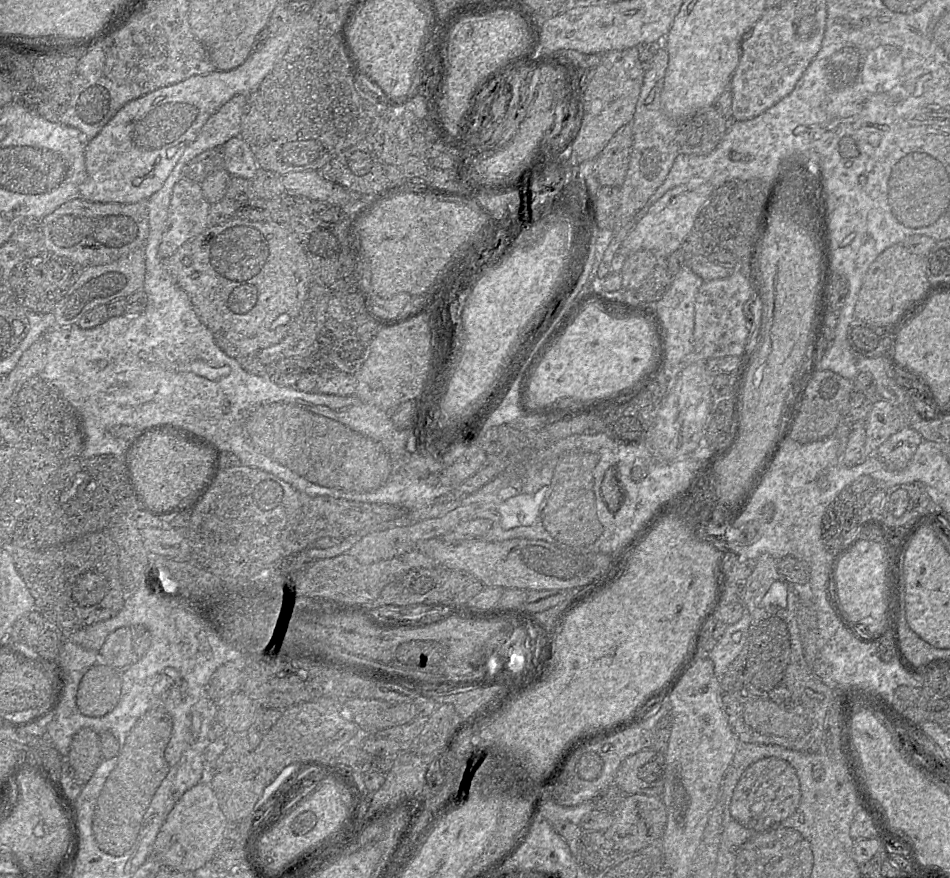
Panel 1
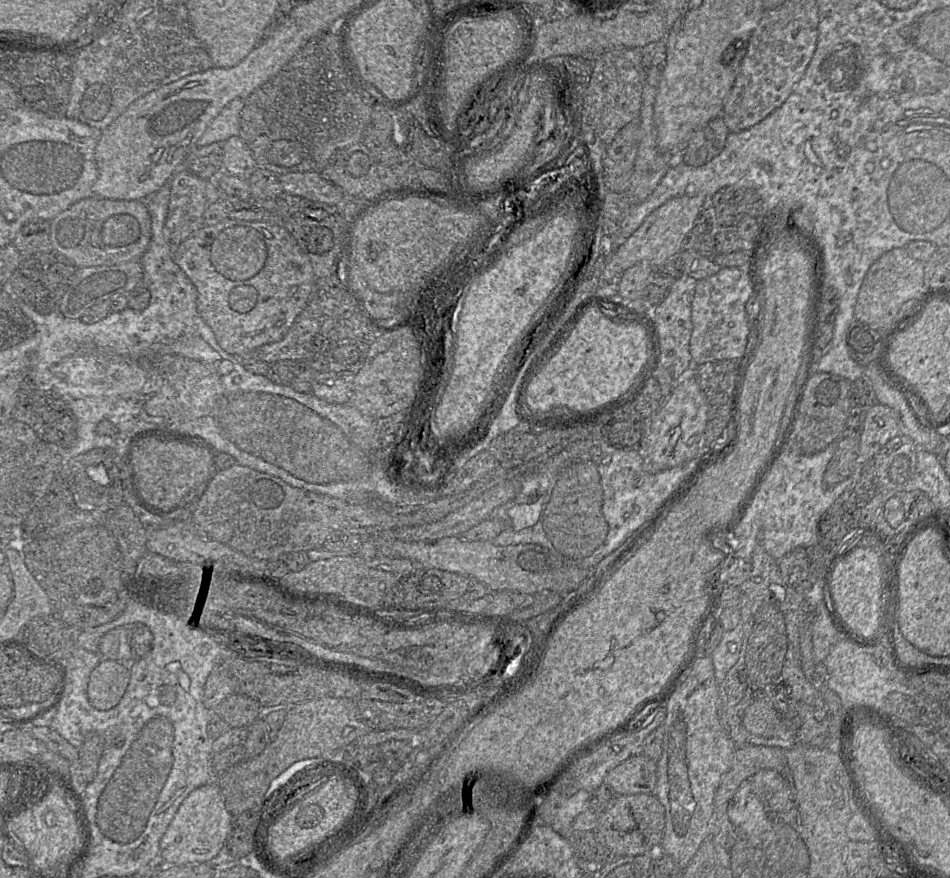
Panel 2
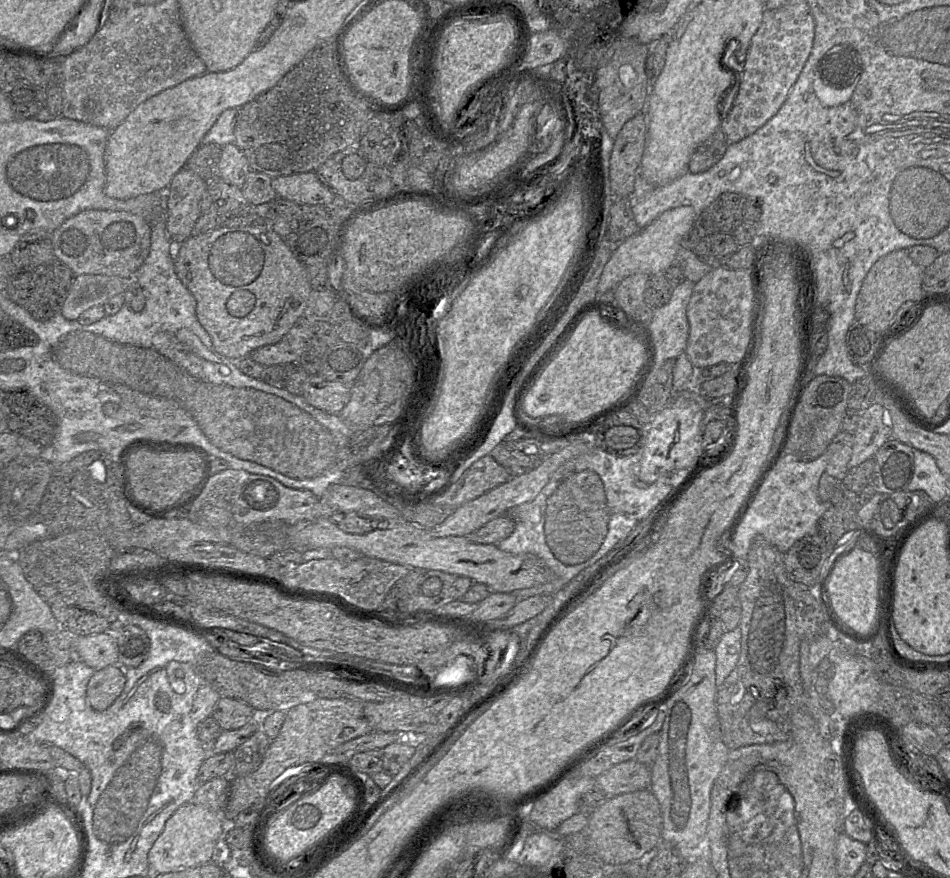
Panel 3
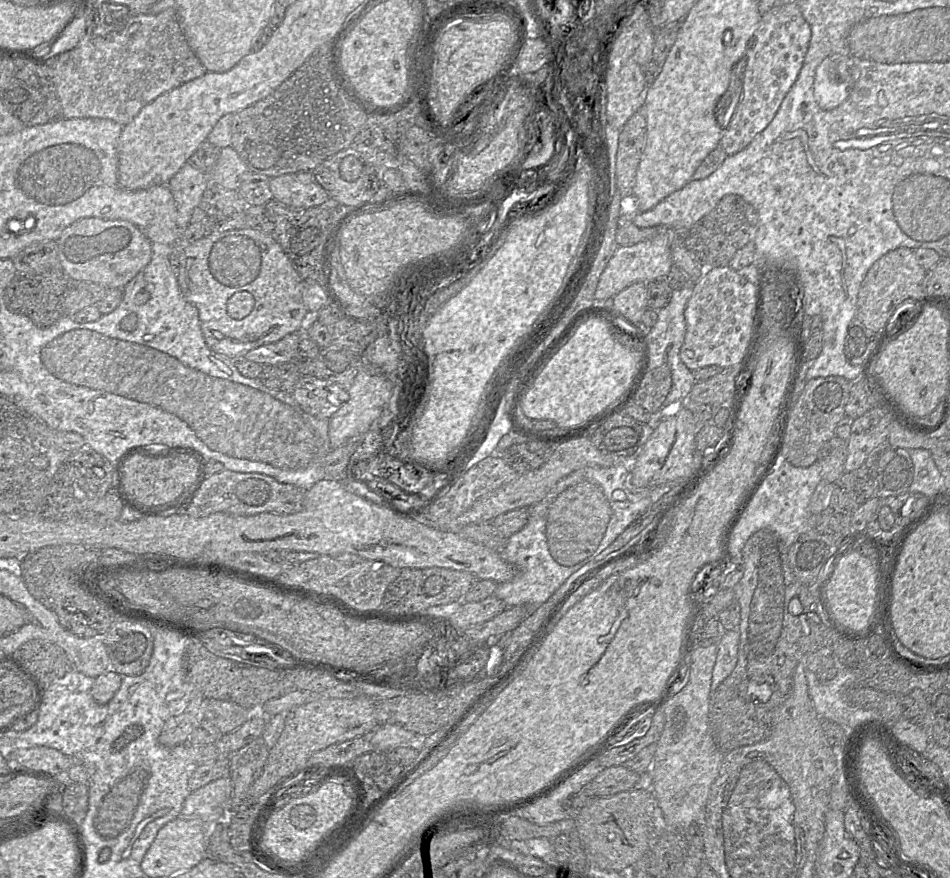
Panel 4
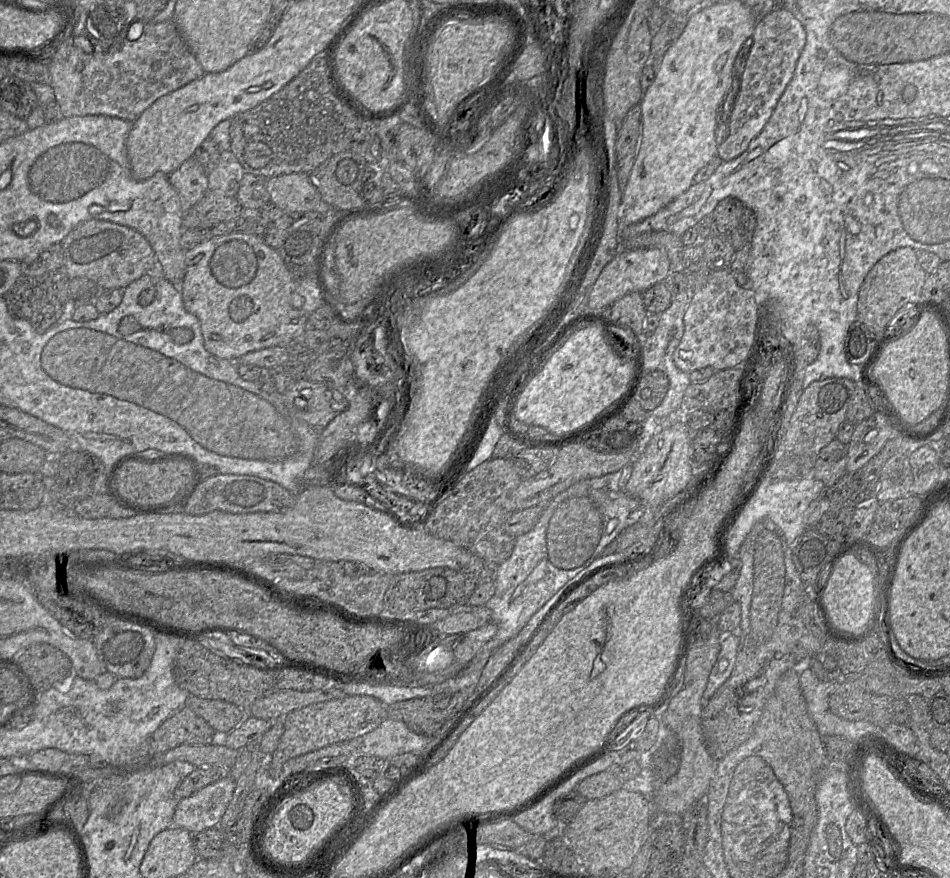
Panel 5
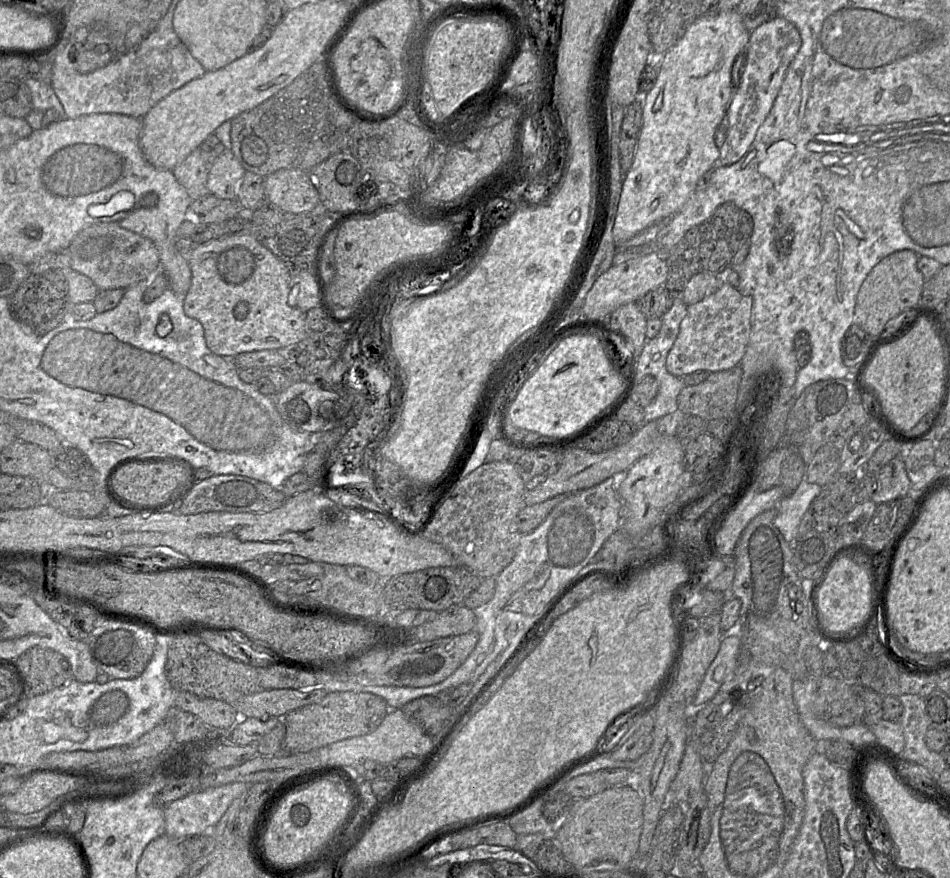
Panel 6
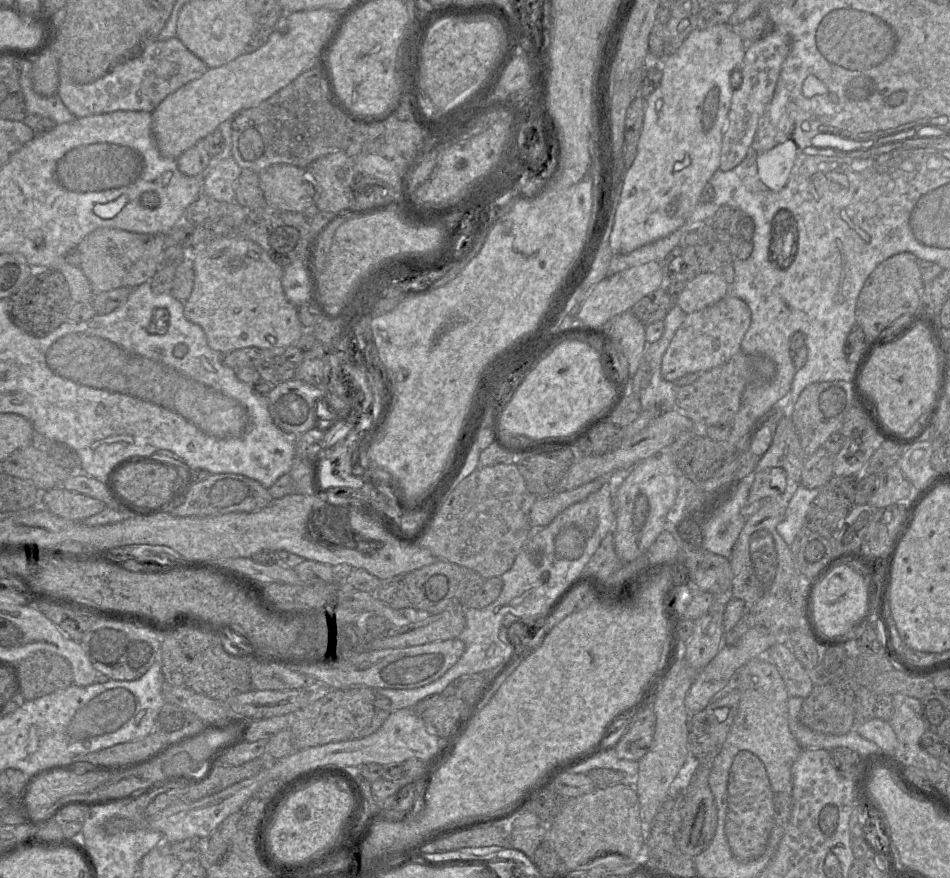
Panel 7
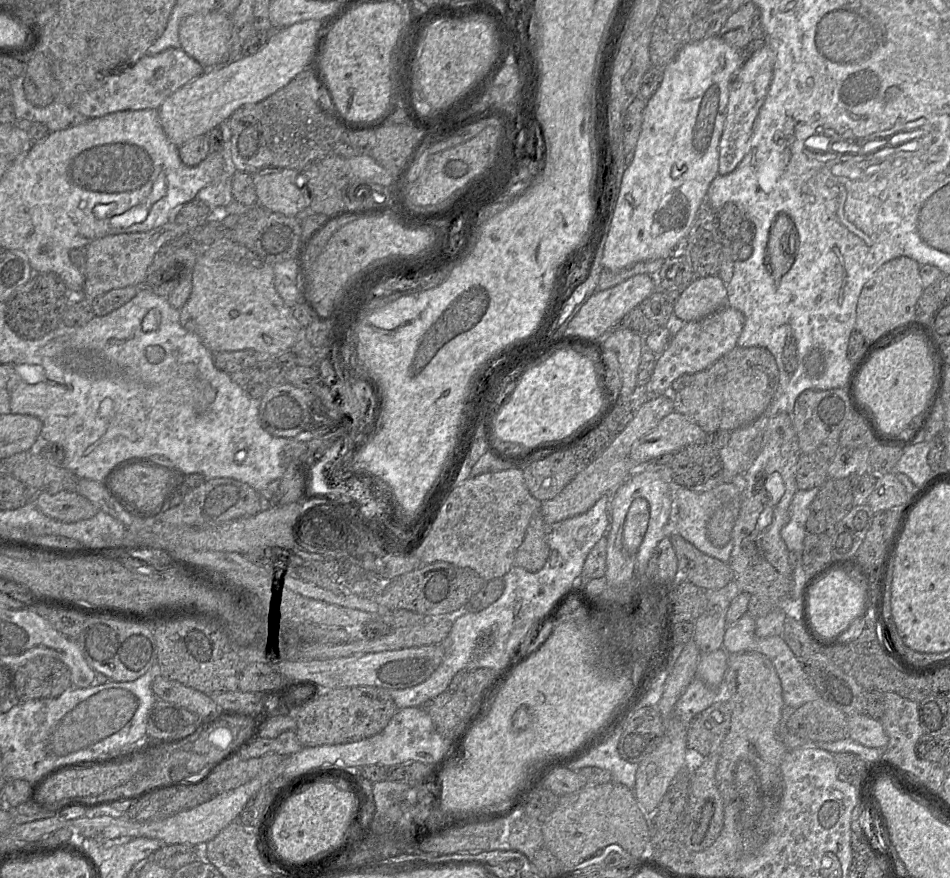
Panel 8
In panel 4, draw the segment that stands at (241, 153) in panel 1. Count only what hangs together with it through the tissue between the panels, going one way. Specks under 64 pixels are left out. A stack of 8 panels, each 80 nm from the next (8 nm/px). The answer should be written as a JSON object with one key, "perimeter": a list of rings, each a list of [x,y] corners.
{"perimeter":[[[229,146],[221,149],[216,169],[209,178],[226,189],[239,190],[247,171],[248,167],[239,154]]]}

